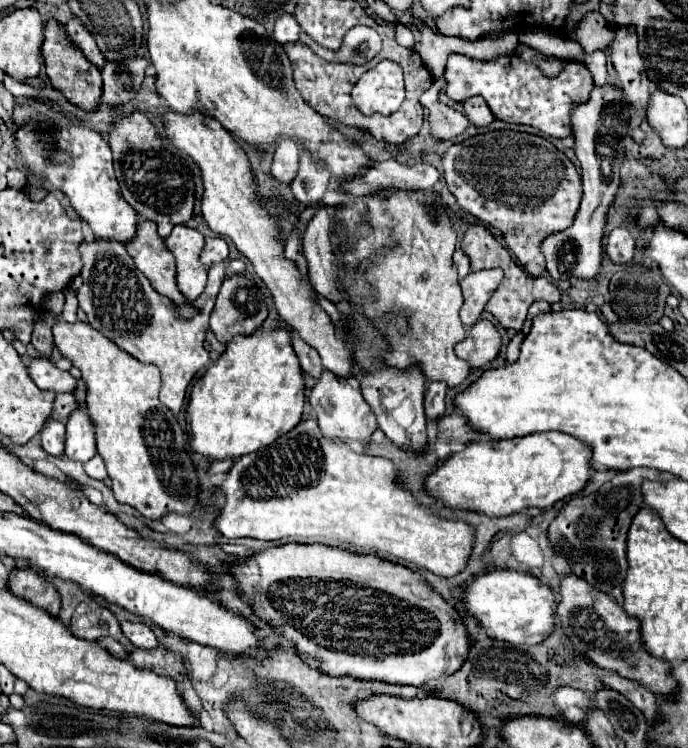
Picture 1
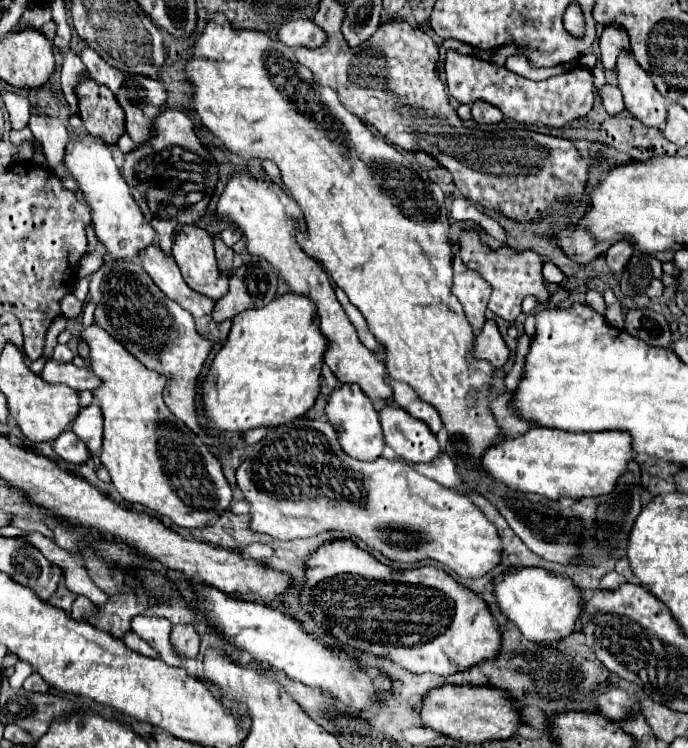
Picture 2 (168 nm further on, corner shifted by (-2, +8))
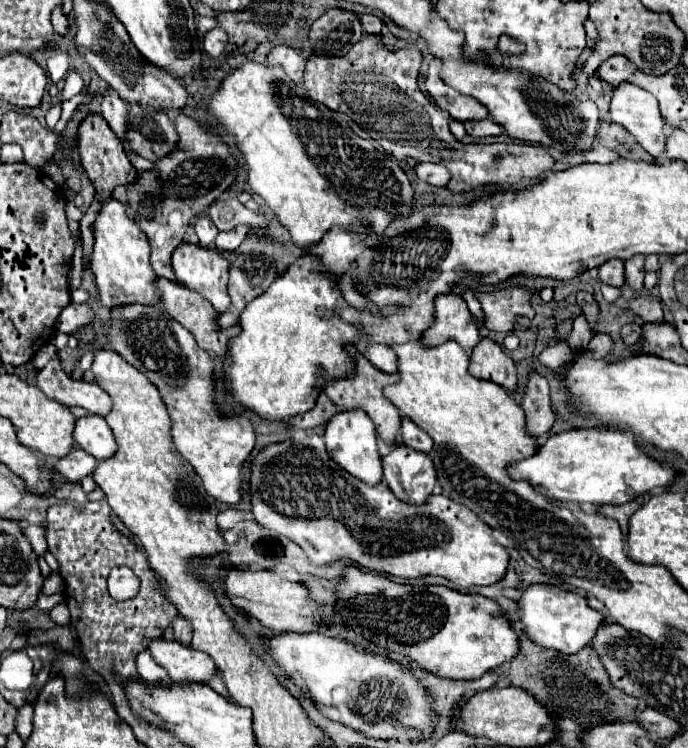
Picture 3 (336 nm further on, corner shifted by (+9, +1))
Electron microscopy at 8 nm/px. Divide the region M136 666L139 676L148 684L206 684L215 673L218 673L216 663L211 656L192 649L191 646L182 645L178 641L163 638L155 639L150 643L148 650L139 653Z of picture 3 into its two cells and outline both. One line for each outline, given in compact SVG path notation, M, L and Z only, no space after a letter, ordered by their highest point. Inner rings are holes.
M158 638L150 643L148 650L157 664L167 670L174 683L206 684L218 673L211 656L178 641Z
M149 650L139 653L136 660L137 671L142 680L148 684L172 685L169 673L161 665L157 664L155 658L150 655Z

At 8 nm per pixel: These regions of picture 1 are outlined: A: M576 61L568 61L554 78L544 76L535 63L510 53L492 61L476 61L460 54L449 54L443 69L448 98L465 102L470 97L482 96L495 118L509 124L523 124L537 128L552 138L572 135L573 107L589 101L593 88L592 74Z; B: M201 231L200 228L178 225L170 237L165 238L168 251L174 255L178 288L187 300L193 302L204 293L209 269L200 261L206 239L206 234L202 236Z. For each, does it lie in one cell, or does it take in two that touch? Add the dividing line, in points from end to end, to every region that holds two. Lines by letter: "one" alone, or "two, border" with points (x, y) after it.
A: one
B: one

